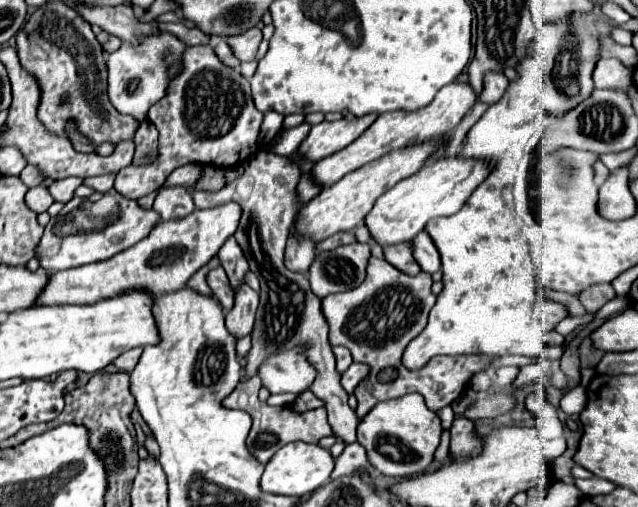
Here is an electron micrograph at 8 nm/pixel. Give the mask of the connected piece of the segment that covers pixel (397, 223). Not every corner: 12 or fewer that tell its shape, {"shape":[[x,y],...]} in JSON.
{"shape":[[434,161],[364,219],[380,247],[456,213],[488,175],[484,161]]}

